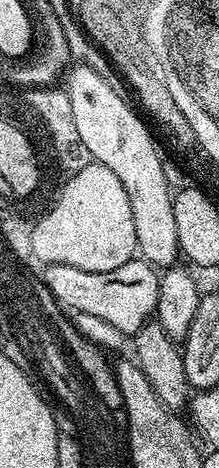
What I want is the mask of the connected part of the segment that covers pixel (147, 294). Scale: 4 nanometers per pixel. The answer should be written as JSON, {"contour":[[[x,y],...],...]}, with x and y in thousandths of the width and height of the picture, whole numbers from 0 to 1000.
{"contour":[[[607,553],[521,571],[521,579],[374,579],[301,562],[201,566],[192,598],[297,662],[447,673],[484,690],[521,690],[557,716],[612,716],[671,694],[721,647],[731,583],[653,553]]]}

